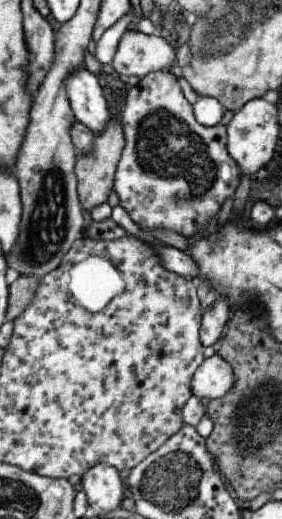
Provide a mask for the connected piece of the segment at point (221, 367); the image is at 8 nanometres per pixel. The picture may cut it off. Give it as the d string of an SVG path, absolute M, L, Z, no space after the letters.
M215 354L201 362L191 378L190 388L193 396L216 400L228 393L233 382L231 366Z

